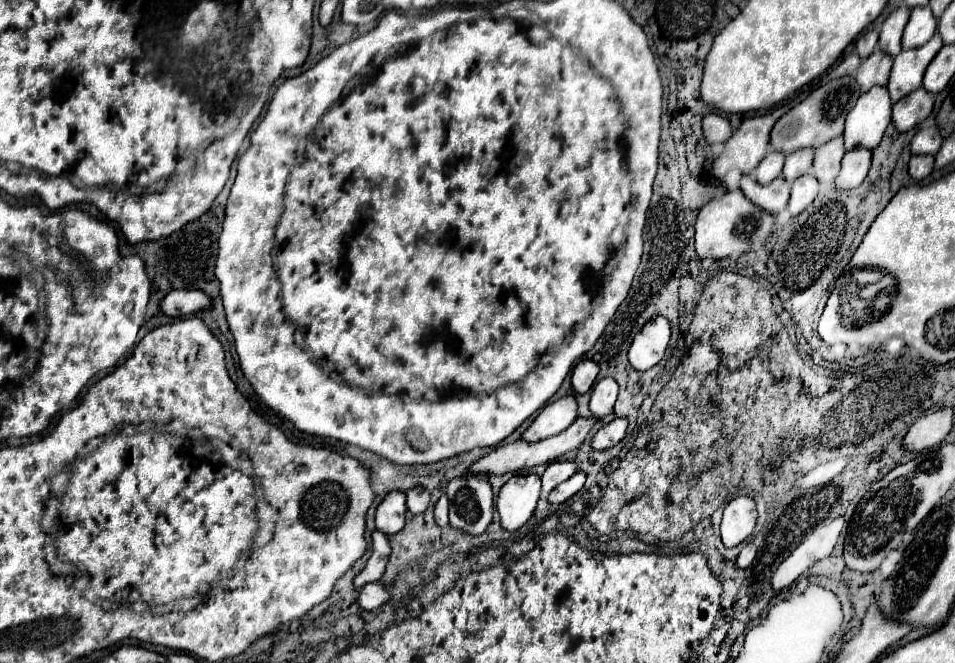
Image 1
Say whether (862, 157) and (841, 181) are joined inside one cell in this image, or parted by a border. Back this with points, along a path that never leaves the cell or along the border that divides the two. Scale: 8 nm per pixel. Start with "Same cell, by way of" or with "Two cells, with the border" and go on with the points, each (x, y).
Same cell, by way of (853, 167)

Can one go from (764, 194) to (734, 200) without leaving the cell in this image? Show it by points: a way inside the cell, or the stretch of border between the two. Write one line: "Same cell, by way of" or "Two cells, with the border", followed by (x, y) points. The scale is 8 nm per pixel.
Two cells, with the border (739, 188), (744, 192), (744, 195), (748, 196), (748, 199), (752, 200), (752, 203), (779, 216)

